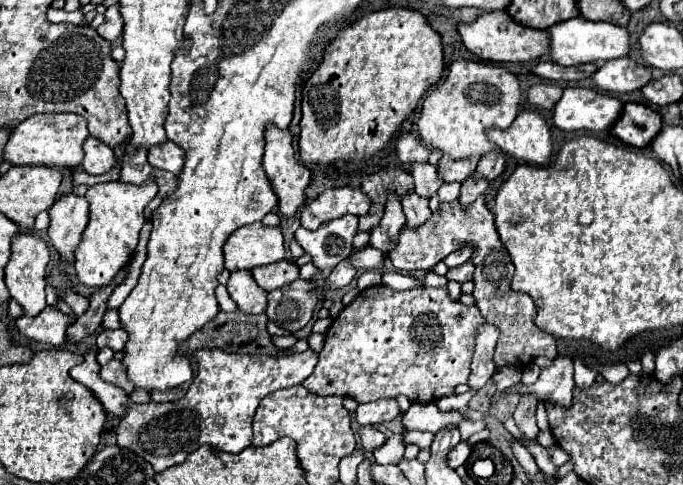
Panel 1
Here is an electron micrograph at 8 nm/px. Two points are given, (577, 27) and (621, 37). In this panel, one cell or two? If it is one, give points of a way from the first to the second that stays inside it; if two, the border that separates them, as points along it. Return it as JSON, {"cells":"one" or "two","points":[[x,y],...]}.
{"cells":"one","points":[[599,31]]}

